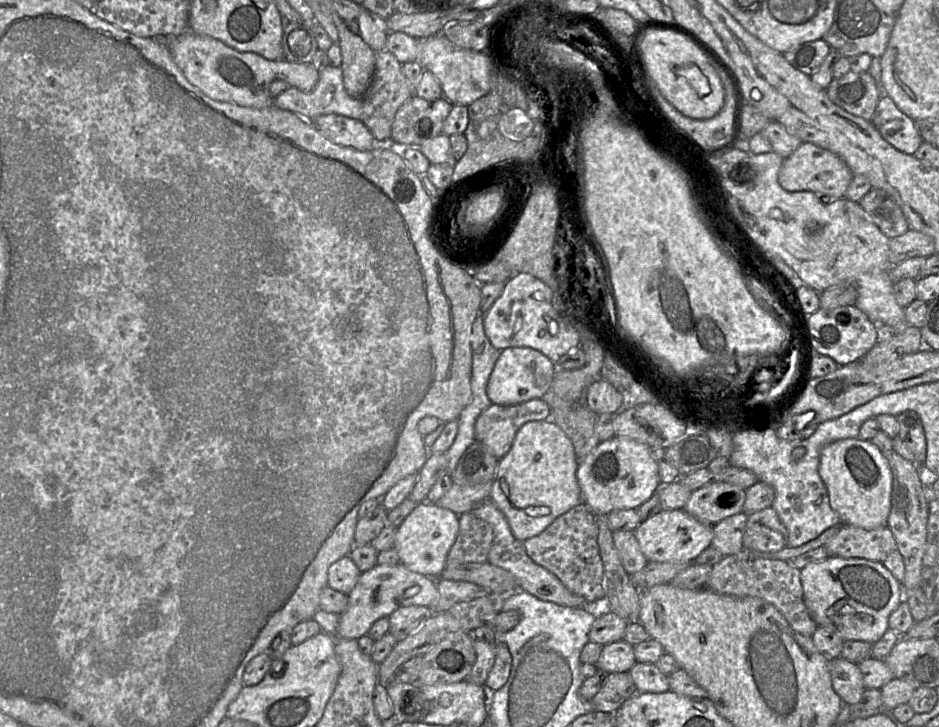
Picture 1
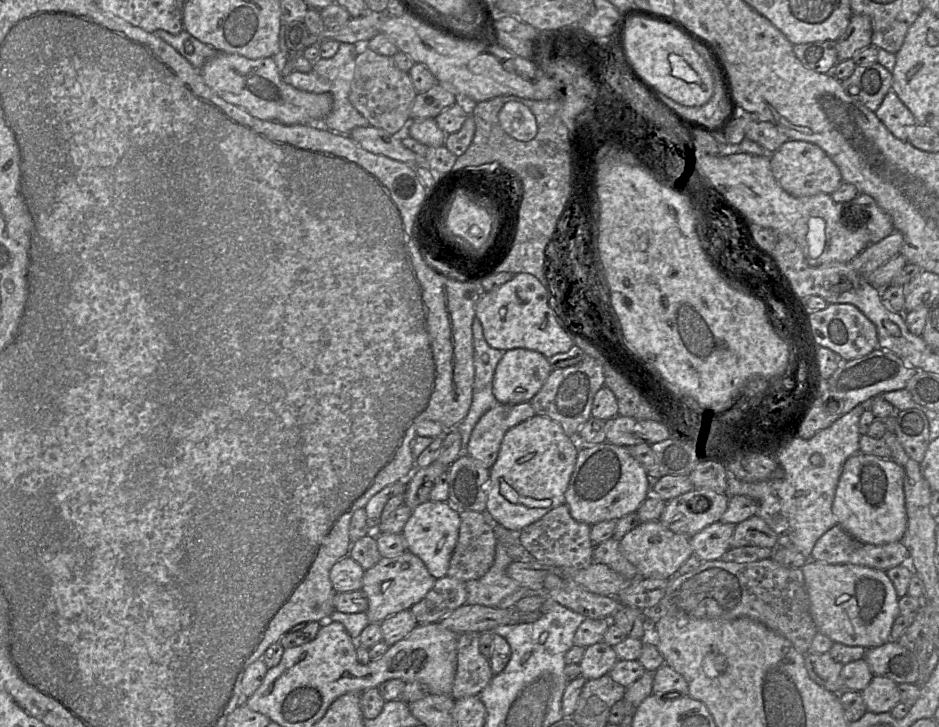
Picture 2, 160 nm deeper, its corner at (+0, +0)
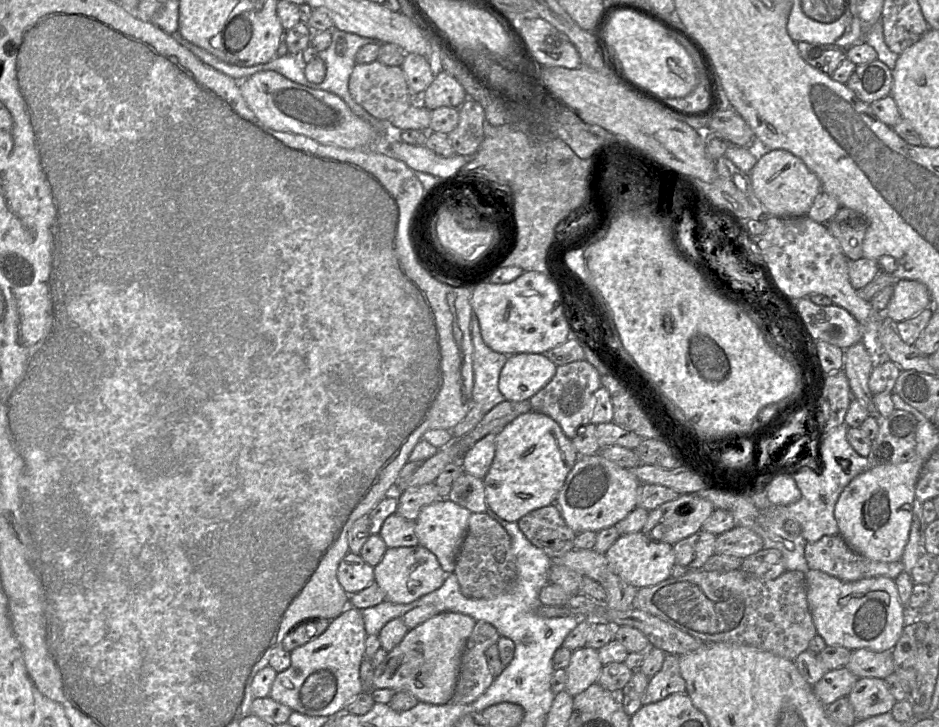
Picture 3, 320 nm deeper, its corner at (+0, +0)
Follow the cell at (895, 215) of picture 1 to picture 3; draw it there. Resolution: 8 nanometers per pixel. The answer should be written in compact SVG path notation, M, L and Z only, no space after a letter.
M840 207L826 224L828 231L839 241L849 260L859 260L863 257L862 247L866 224L859 220L859 216L849 208Z

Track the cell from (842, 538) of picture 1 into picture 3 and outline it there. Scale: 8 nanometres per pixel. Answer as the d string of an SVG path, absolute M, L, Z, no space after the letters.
M839 535L823 536L807 544L804 557L808 567L829 574L843 582L855 582L871 577L891 579L904 571L902 561L879 562L854 552Z

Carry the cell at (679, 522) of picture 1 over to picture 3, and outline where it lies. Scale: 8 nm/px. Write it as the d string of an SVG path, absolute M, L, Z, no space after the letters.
M641 531L620 535L606 551L605 556L614 572L638 589L656 585L670 578L675 565L673 545L653 541Z

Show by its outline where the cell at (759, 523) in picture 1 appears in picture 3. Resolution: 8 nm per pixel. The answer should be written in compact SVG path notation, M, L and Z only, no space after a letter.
M734 527L716 537L714 554L745 558L764 549L763 545L762 538L751 529Z

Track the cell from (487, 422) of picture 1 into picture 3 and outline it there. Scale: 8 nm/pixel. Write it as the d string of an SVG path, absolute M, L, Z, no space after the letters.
M487 434L462 456L461 466L464 472L484 479L495 456L496 434Z

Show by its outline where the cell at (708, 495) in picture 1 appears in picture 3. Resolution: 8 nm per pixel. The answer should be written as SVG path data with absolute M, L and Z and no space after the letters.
M682 494L677 499L666 502L650 511L641 532L653 541L674 545L698 532L714 510L710 501L699 497L697 494Z

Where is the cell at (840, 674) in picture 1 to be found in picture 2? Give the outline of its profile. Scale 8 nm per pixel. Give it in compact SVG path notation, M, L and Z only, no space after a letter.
M808 652L804 654L804 662L809 677L817 684L832 693L843 691L841 671L844 665L835 661L829 653Z

